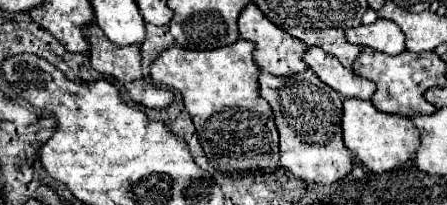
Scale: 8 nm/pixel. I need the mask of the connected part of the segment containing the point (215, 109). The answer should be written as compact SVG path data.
M238 39L236 43L220 49L210 49L210 51L190 51L180 45L170 45L164 49L154 63L150 65L150 77L156 83L170 85L176 91L180 91L182 101L196 125L198 139L204 147L204 153L212 167L224 175L234 175L244 173L244 175L254 175L254 173L266 173L266 169L276 169L280 161L280 151L278 151L278 131L274 127L274 115L270 105L258 95L258 75L260 69L252 59L254 45L250 41Z

